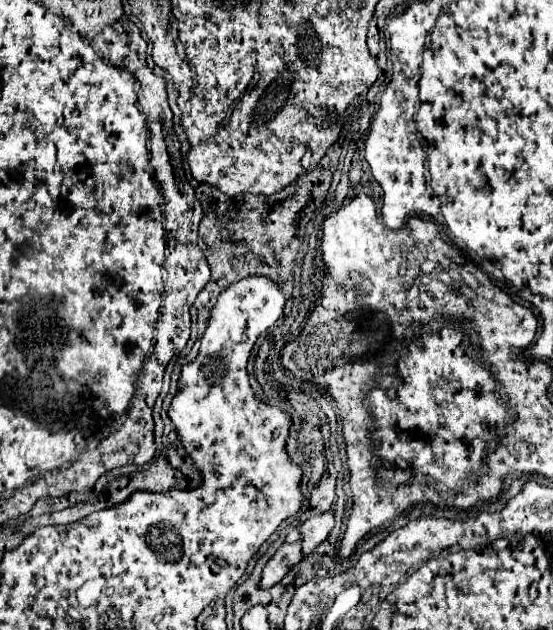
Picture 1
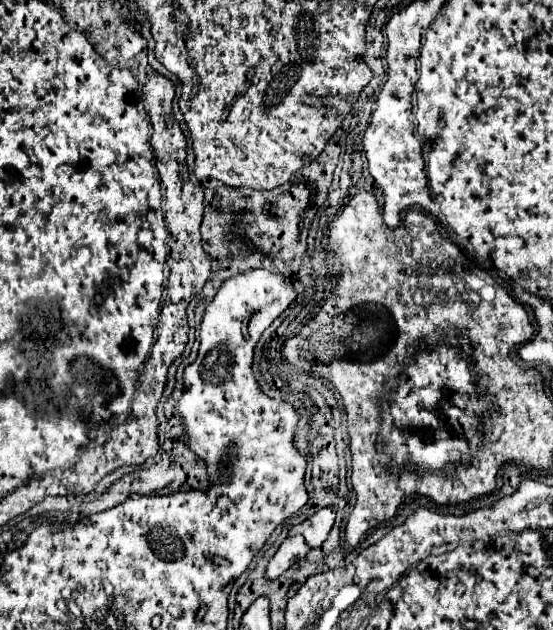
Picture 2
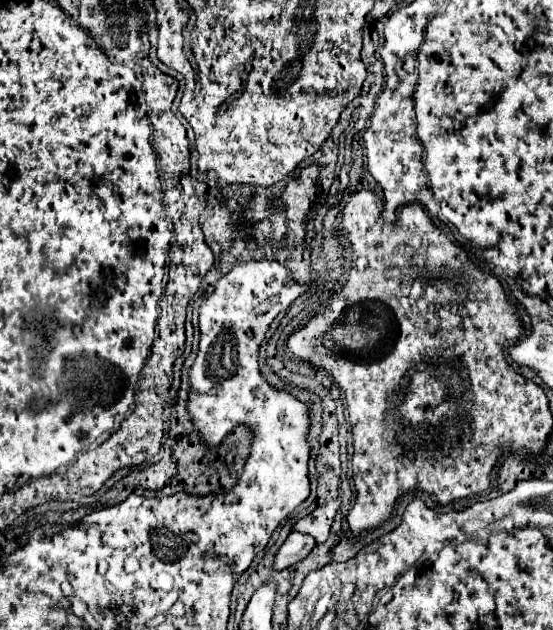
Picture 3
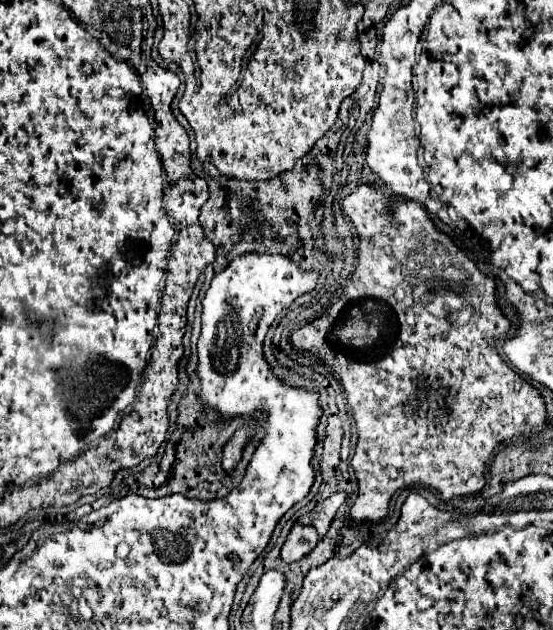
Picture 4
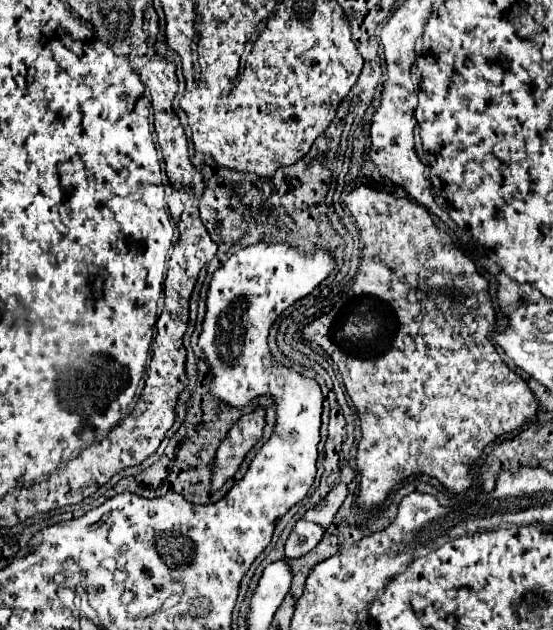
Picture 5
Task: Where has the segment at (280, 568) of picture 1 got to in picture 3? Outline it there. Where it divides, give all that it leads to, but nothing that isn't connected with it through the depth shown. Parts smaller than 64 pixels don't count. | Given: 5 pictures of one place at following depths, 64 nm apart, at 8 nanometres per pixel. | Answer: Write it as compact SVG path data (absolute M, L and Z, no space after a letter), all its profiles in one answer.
M292 530L290 536L286 538L286 542L282 544L282 548L280 548L278 554L276 554L274 570L288 568L288 566L292 566L292 564L304 560L304 558L312 552L314 546L316 546L316 540L312 540L312 536Z

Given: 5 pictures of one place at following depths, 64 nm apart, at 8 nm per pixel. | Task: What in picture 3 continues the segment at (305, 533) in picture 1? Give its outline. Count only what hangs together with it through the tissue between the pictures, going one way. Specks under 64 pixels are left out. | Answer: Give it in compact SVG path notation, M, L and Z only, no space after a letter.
M334 498L334 500L328 500L328 502L320 504L314 512L310 512L304 518L300 518L294 524L294 530L314 536L318 544L324 542L328 538L328 532L330 532L330 526L332 526L332 518L334 518L336 510L340 508L340 502L342 502L340 498Z

